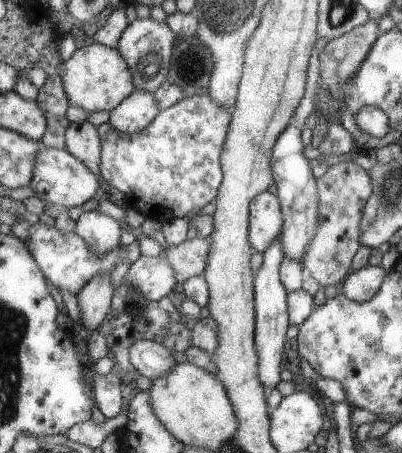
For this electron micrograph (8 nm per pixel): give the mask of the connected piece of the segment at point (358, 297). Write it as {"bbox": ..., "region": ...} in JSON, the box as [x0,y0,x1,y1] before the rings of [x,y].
{"bbox":[339,266,386,303],"region":[[[364,266],[352,272],[344,284],[339,287],[339,291],[348,298],[358,303],[371,300],[379,293],[379,289],[386,279],[386,271],[382,266]]]}

